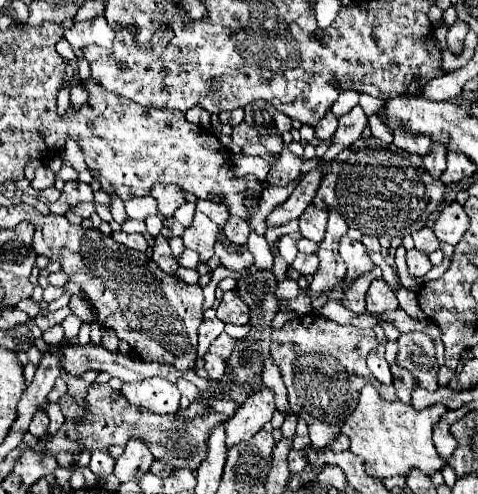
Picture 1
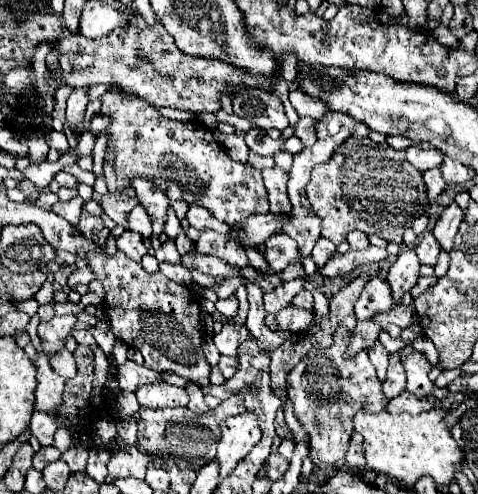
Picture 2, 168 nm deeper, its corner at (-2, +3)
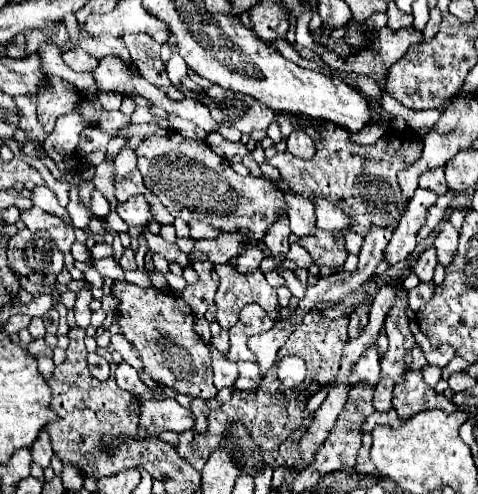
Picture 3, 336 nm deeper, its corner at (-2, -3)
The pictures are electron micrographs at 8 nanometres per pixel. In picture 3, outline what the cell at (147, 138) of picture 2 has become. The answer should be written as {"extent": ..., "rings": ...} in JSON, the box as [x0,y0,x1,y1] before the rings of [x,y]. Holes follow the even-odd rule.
{"extent":[137,132,287,240],"rings":[[[177,132],[169,136],[147,136],[137,148],[137,158],[139,158],[137,168],[141,170],[147,188],[159,196],[159,200],[165,204],[165,208],[171,212],[173,218],[183,218],[185,222],[201,220],[201,222],[213,224],[223,232],[241,232],[251,240],[263,240],[273,220],[287,210],[285,196],[277,188],[277,184],[255,176],[239,176],[231,168],[229,160],[215,154],[207,144],[187,140]]]}

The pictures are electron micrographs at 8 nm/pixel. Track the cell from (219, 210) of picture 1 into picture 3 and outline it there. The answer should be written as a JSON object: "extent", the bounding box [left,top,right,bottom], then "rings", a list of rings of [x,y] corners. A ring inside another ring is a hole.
{"extent":[189,222,219,240],"rings":[[[189,222],[191,228],[191,238],[193,240],[205,240],[205,238],[215,238],[219,236],[219,230],[213,228],[211,224],[203,224],[203,222]]]}

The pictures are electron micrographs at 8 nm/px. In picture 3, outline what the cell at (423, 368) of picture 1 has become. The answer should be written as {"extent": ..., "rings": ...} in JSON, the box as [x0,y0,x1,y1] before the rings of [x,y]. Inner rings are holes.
{"extent":[393,370,455,420],"rings":[[[407,370],[397,380],[393,390],[393,408],[403,420],[431,408],[441,408],[445,412],[455,410],[451,400],[447,400],[443,394],[437,394],[429,384],[425,384],[421,370]]]}

